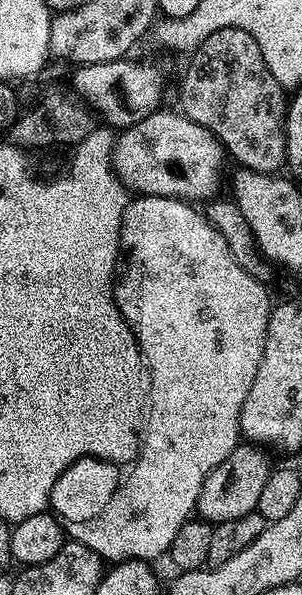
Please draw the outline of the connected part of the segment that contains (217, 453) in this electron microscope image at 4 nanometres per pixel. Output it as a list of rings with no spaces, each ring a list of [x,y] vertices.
[[[136,196],[131,199],[122,216],[122,228],[120,229],[120,248],[122,251],[122,265],[119,267],[116,281],[116,303],[120,309],[120,315],[130,324],[130,328],[136,337],[136,343],[140,345],[140,353],[144,356],[144,364],[150,371],[151,393],[151,419],[148,432],[147,449],[142,456],[138,456],[138,464],[126,473],[127,483],[116,499],[110,500],[100,509],[94,520],[86,520],[82,524],[68,526],[67,537],[73,542],[86,544],[102,560],[115,564],[118,562],[148,562],[159,554],[167,555],[171,548],[171,541],[182,528],[184,522],[193,517],[200,501],[202,484],[206,484],[206,476],[234,452],[234,448],[241,445],[240,417],[242,416],[242,404],[246,404],[246,395],[254,384],[254,376],[258,376],[258,364],[262,364],[262,352],[268,335],[268,315],[272,313],[273,303],[268,302],[268,290],[259,282],[256,274],[246,272],[234,260],[226,240],[222,240],[222,234],[215,230],[203,213],[195,210],[195,205],[178,198],[163,198],[162,196]]]

